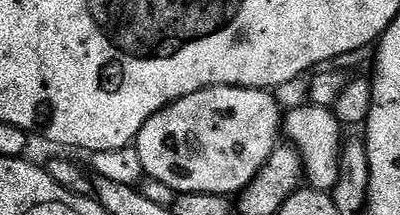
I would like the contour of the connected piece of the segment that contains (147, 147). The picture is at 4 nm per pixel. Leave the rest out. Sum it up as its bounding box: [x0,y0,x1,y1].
[133,85,281,196]

